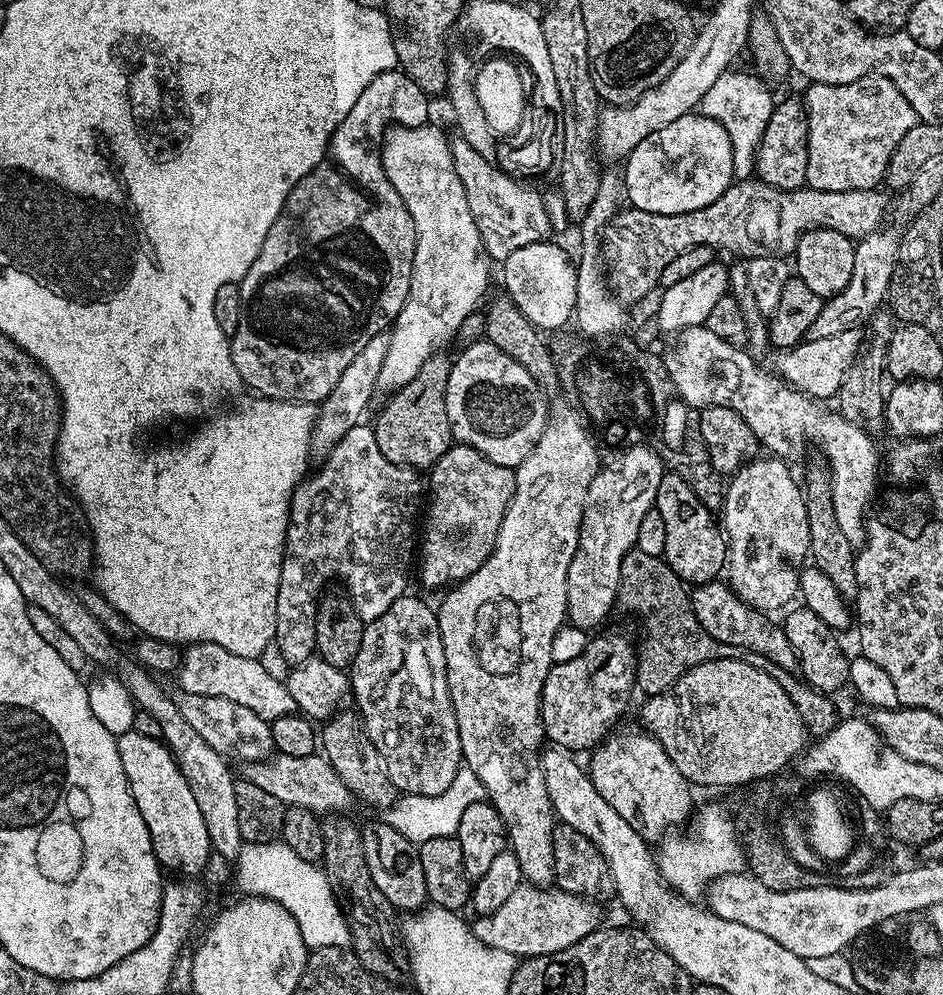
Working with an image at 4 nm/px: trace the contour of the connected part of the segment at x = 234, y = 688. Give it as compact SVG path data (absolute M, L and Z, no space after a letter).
M194 644L187 650L186 660L180 668L180 684L185 691L228 698L269 722L297 711L287 683L281 677L279 680L266 665L260 664L264 662L259 659L230 654L230 650L217 644Z

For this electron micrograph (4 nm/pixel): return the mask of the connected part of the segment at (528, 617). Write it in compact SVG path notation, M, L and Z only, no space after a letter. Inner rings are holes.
M560 412L556 420L545 427L540 440L534 446L534 450L520 467L515 469L516 474L516 493L512 495L512 502L508 507L502 520L500 534L496 539L496 546L488 556L488 561L478 569L476 575L468 577L467 580L461 580L455 585L453 592L448 592L444 596L444 601L440 604L440 612L435 617L435 627L440 627L440 644L444 647L444 668L448 671L448 685L446 691L452 709L458 722L458 738L460 739L460 755L463 763L468 765L470 770L477 775L483 784L483 791L489 797L500 796L504 804L512 804L512 808L520 808L520 784L530 784L530 774L528 774L528 759L532 755L541 751L545 743L544 725L542 723L542 701L544 699L544 683L548 677L548 671L551 670L552 662L552 642L556 631L562 627L566 620L566 611L568 609L568 567L576 553L578 538L580 537L580 523L584 513L584 503L590 482L596 477L596 473L601 471L601 453L596 450L596 444L588 437L586 429L580 425L581 417L575 416L572 412ZM564 467L564 472L558 469Z

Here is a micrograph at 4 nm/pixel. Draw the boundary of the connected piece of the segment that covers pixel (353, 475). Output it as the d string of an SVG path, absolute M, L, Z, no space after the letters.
M361 422L355 424L354 427L346 434L346 438L342 438L342 442L338 442L334 446L334 450L330 452L327 459L325 459L315 473L320 480L312 476L316 482L316 488L324 488L324 492L320 492L318 500L323 506L321 509L321 517L314 522L313 535L308 536L308 544L304 544L304 548L300 548L300 552L296 552L296 556L292 556L292 560L288 560L288 568L282 568L280 575L280 585L278 586L278 602L276 603L276 639L274 641L275 647L280 647L280 656L288 663L288 666L295 666L297 664L305 664L308 660L313 659L316 652L316 615L318 613L318 605L321 603L322 594L320 591L328 584L328 579L332 575L344 580L344 588L347 599L351 600L352 608L360 615L361 620L367 622L369 620L376 620L382 614L386 614L386 610L390 610L390 606L399 596L405 595L406 588L404 588L404 575L408 572L408 551L414 548L414 539L409 535L410 517L412 517L413 501L416 492L422 488L421 481L416 480L417 473L407 466L401 466L390 462L386 458L386 454L382 454L382 450L378 450L378 442L376 441L375 427L369 426L367 423Z

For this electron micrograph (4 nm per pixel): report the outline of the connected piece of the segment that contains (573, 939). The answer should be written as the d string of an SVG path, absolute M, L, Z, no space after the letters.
M521 882L517 889L510 894L506 902L490 917L476 918L471 921L472 933L487 944L490 948L497 948L508 952L514 958L527 958L530 956L545 956L558 950L566 950L582 938L593 935L597 931L595 899L575 892L563 892L555 886L541 886L539 884Z

